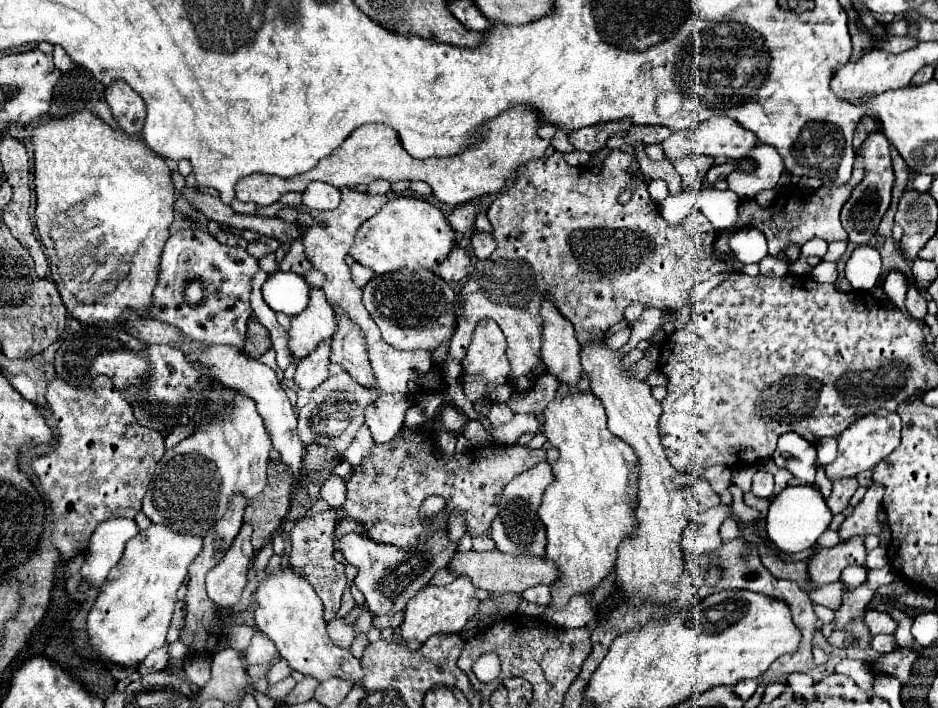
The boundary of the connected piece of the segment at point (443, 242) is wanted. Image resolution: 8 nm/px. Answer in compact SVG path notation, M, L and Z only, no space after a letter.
M397 195L395 199L387 201L379 213L375 213L359 227L349 255L375 273L421 267L433 271L435 265L449 255L449 249L453 245L455 231L449 227L447 219L435 205L415 197Z

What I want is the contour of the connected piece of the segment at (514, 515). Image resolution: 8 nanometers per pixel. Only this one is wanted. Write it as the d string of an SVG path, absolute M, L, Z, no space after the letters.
M539 461L533 469L527 469L525 473L517 475L511 483L505 485L503 495L501 495L501 505L499 513L491 523L491 537L497 543L497 551L501 553L511 553L511 555L545 555L545 545L547 545L547 535L545 535L545 525L541 523L537 509L541 505L541 497L545 487L553 481L553 473L547 461Z

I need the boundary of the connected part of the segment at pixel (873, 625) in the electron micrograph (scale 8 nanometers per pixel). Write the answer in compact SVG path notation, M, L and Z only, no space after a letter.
M869 609L867 617L865 617L865 623L867 627L871 629L873 635L877 633L893 633L895 631L895 621L889 613L883 613L883 611L877 611L877 609Z

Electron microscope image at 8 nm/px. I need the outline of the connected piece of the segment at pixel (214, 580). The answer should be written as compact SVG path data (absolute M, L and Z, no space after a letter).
M243 525L221 563L207 573L209 599L221 609L229 609L241 601L241 593L247 585L247 571L255 555L251 533L253 529Z

